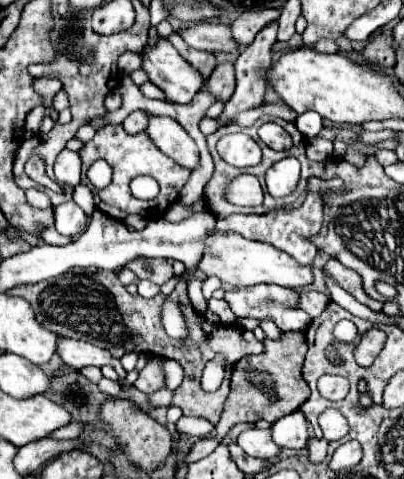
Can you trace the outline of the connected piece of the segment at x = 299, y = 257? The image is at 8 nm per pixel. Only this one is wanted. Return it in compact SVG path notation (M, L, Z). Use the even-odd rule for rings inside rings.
M311 178L309 182L309 194L307 200L293 210L273 210L267 214L233 214L227 216L227 220L216 220L215 229L221 232L236 232L241 234L243 238L251 238L251 240L259 240L259 242L267 242L287 254L291 254L299 264L313 264L313 258L317 254L317 248L307 240L311 234L317 234L321 224L323 224L323 196L329 192L337 192L341 190L343 182L341 180L319 180L319 178Z

